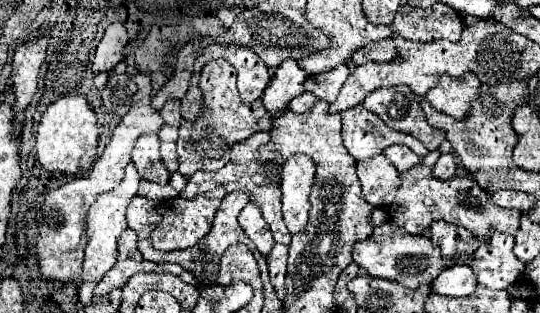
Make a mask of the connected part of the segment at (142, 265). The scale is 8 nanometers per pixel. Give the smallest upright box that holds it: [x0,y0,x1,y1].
[95,230,197,294]

